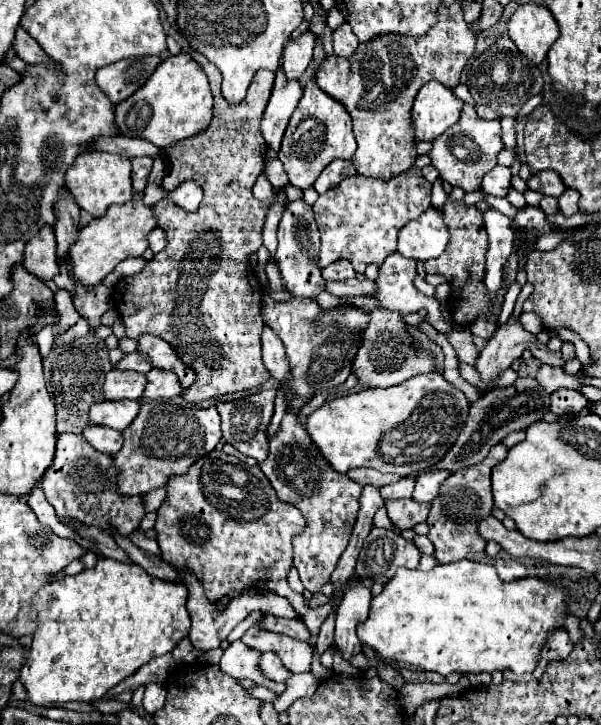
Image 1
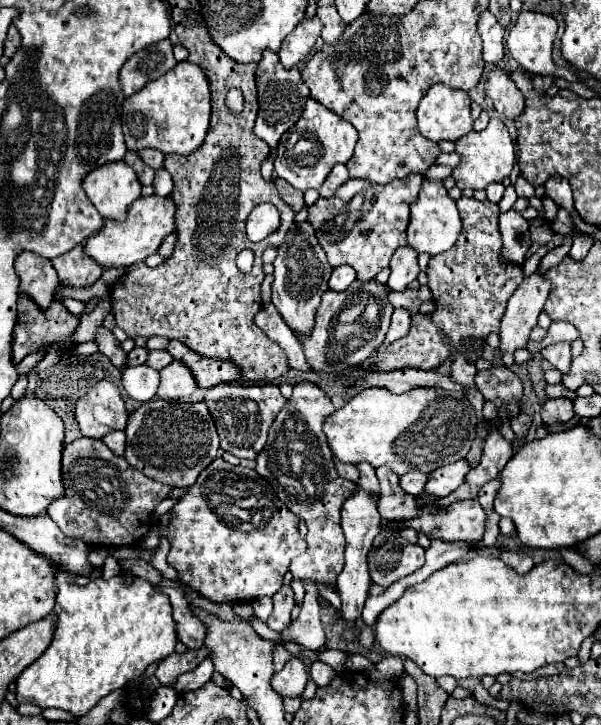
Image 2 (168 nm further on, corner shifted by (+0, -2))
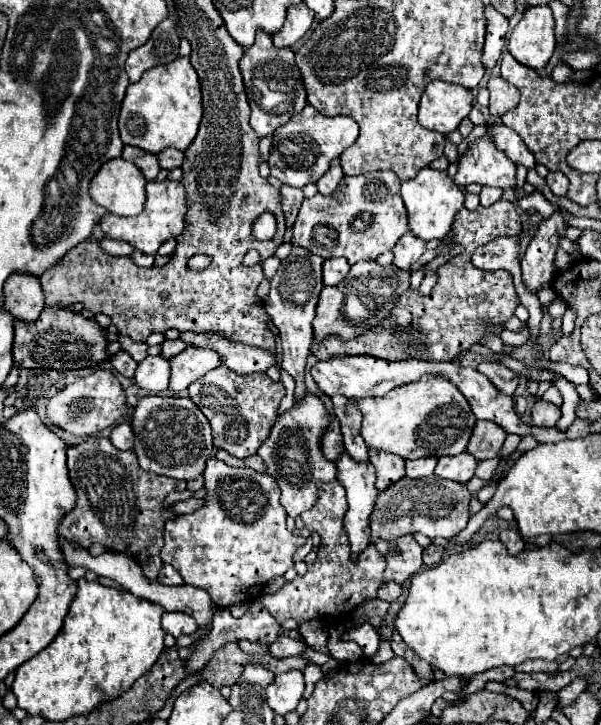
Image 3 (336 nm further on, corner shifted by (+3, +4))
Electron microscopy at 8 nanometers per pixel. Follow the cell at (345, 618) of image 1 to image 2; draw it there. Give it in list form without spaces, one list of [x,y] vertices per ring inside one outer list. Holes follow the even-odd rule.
[[[356,485],[356,495],[350,495],[344,501],[342,507],[342,529],[346,535],[346,565],[342,569],[342,573],[338,575],[338,595],[342,599],[342,615],[346,619],[346,637],[352,639],[352,627],[354,621],[360,617],[364,601],[368,597],[368,589],[372,585],[370,579],[370,571],[368,571],[368,551],[372,547],[374,537],[380,533],[380,513],[378,513],[378,495],[374,493],[366,493],[362,487]]]

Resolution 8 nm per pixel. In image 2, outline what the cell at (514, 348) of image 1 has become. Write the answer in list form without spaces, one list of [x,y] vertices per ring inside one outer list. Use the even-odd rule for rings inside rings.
[[[540,271],[532,273],[520,283],[516,293],[508,301],[508,309],[500,325],[500,353],[514,353],[516,349],[526,347],[530,329],[536,325],[536,319],[544,309],[548,293],[550,283]]]

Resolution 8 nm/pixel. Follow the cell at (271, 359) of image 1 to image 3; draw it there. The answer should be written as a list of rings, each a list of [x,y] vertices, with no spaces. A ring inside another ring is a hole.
[[[307,393],[303,399],[295,401],[291,409],[277,417],[269,437],[257,451],[257,455],[265,461],[267,473],[279,483],[281,505],[289,517],[297,517],[317,503],[319,483],[333,483],[337,479],[335,463],[327,461],[321,449],[323,433],[333,419],[335,417],[325,409],[321,397]]]

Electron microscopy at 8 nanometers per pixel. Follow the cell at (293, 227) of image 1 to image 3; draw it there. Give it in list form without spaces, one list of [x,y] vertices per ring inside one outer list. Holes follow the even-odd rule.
[[[293,245],[289,257],[285,257],[277,269],[277,273],[271,279],[271,291],[265,301],[265,311],[273,319],[273,323],[279,327],[279,339],[283,347],[283,363],[281,367],[297,381],[295,399],[305,393],[303,385],[303,371],[305,371],[305,359],[311,349],[313,341],[313,319],[315,319],[315,305],[319,299],[319,293],[323,289],[323,259],[317,255],[311,255],[305,247]]]

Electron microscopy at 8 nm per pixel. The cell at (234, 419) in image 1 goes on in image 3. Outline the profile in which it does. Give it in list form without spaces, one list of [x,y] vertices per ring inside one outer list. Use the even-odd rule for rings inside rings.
[[[225,365],[209,371],[193,385],[189,385],[189,397],[209,419],[213,429],[213,443],[217,449],[225,449],[233,457],[251,457],[257,453],[273,421],[277,419],[279,403],[285,395],[285,387],[279,381],[273,381],[265,373],[237,375]]]

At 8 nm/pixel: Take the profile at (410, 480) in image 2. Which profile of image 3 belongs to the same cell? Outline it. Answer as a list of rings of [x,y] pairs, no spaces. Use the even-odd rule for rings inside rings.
[[[425,457],[425,459],[415,459],[405,463],[405,475],[409,479],[419,479],[419,477],[429,477],[433,475],[433,469],[437,465],[437,457]]]

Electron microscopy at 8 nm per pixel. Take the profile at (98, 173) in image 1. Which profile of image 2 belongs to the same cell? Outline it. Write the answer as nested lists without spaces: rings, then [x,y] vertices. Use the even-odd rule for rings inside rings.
[[[124,161],[106,163],[90,171],[82,183],[88,199],[104,219],[124,221],[128,207],[140,197],[142,185]]]

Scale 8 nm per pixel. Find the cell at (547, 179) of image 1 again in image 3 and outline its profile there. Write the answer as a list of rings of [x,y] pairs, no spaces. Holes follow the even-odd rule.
[[[551,171],[547,177],[545,177],[549,189],[555,193],[555,195],[565,195],[567,193],[567,185],[569,185],[569,179],[565,173],[561,171]]]

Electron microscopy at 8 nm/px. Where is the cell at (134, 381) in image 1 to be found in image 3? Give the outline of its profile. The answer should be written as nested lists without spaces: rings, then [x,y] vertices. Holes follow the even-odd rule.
[[[145,357],[141,363],[137,363],[135,385],[139,389],[145,389],[149,393],[161,393],[169,385],[169,361],[163,357]]]

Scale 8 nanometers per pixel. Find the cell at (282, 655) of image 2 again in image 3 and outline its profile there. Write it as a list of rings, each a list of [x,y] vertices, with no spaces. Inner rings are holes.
[[[279,637],[273,645],[269,645],[269,651],[273,657],[291,657],[291,655],[299,655],[305,649],[305,645],[297,639],[291,637]]]

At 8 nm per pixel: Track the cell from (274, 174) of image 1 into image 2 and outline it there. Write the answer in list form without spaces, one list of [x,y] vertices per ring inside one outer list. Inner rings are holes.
[[[274,179],[274,183],[276,183],[276,189],[278,189],[280,197],[292,207],[294,213],[298,213],[298,211],[304,207],[304,195],[302,195],[302,191],[294,189],[294,187],[288,185],[284,179]]]

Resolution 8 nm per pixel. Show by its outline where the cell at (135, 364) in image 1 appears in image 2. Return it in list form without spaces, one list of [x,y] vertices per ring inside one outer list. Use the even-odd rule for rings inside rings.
[[[150,351],[146,365],[152,367],[152,369],[156,369],[156,371],[160,371],[160,369],[164,369],[166,365],[170,365],[172,361],[174,361],[174,359],[172,359],[172,355],[168,355],[168,351]]]

